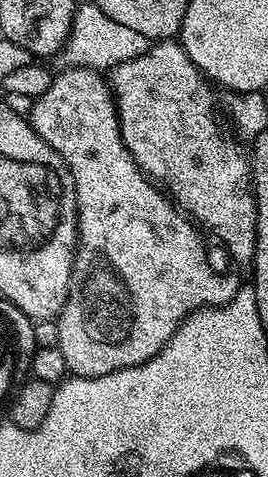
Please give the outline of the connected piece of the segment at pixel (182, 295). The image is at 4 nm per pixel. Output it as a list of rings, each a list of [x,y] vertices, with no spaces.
[[[65,67],[62,73],[39,94],[30,105],[28,119],[36,134],[60,154],[62,161],[68,166],[68,170],[74,179],[74,193],[76,194],[76,206],[78,207],[78,247],[74,249],[74,269],[70,275],[70,292],[62,307],[62,313],[56,317],[58,325],[58,349],[64,354],[64,362],[67,369],[76,376],[103,376],[112,374],[121,368],[131,368],[137,364],[143,364],[152,359],[176,334],[176,330],[182,325],[187,316],[197,308],[218,308],[222,304],[230,304],[232,298],[236,298],[240,281],[232,273],[226,272],[220,275],[209,264],[208,244],[202,241],[203,233],[199,231],[193,220],[170,199],[169,195],[155,181],[151,180],[134,160],[132,154],[122,141],[120,126],[118,125],[118,105],[115,103],[114,93],[111,92],[107,77],[101,71],[92,68]]]

